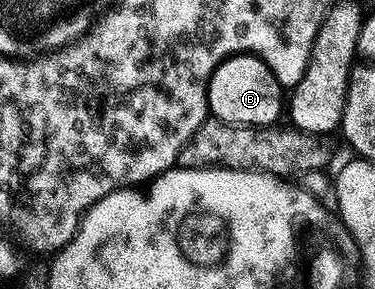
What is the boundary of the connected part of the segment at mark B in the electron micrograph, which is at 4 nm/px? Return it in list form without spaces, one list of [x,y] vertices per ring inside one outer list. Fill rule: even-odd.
[[[231,54],[220,61],[210,75],[210,83],[206,89],[206,102],[211,117],[224,120],[228,126],[270,126],[278,115],[284,112],[284,89],[274,76],[274,71],[259,56],[253,54]]]

